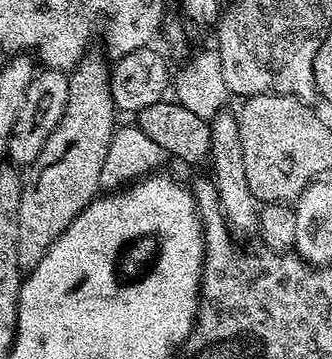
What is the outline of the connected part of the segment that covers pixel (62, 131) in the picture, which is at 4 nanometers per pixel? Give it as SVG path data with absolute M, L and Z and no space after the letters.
M89 53L77 67L72 68L68 75L66 113L62 113L62 121L58 121L46 145L42 145L42 153L38 153L30 165L29 171L32 172L23 180L18 201L18 265L21 269L36 267L38 261L46 257L50 245L54 245L54 241L58 241L68 226L101 194L102 161L106 157L106 149L110 149L112 132L118 126L118 112L110 89L110 63L103 54L100 55Z

